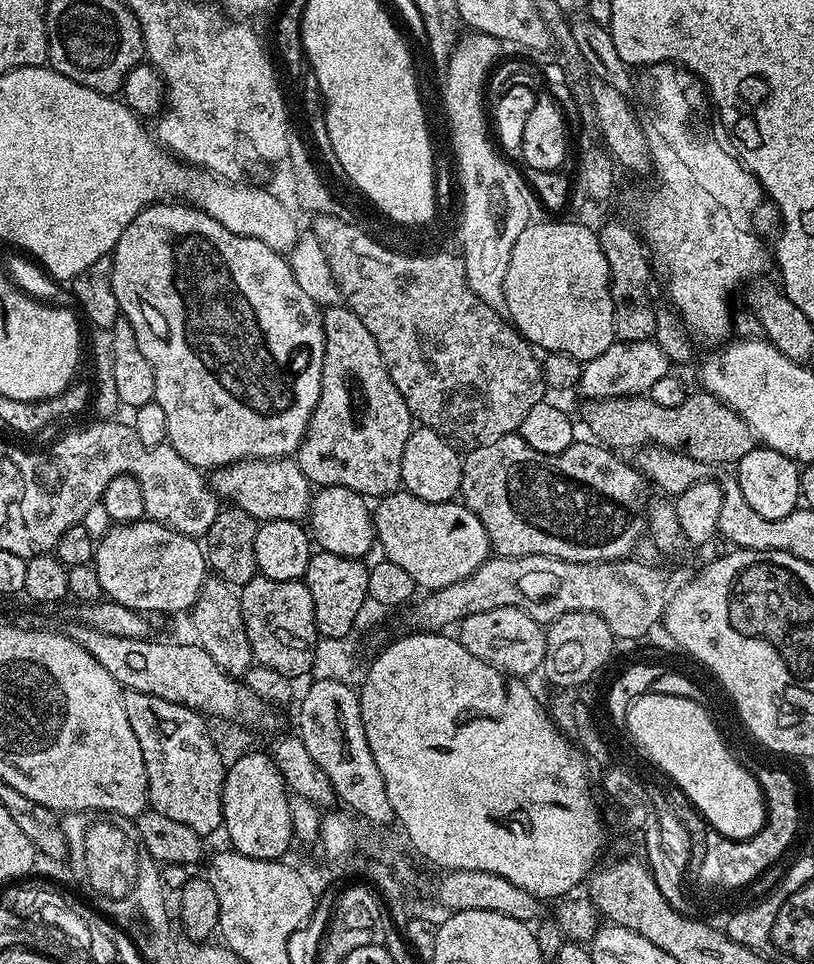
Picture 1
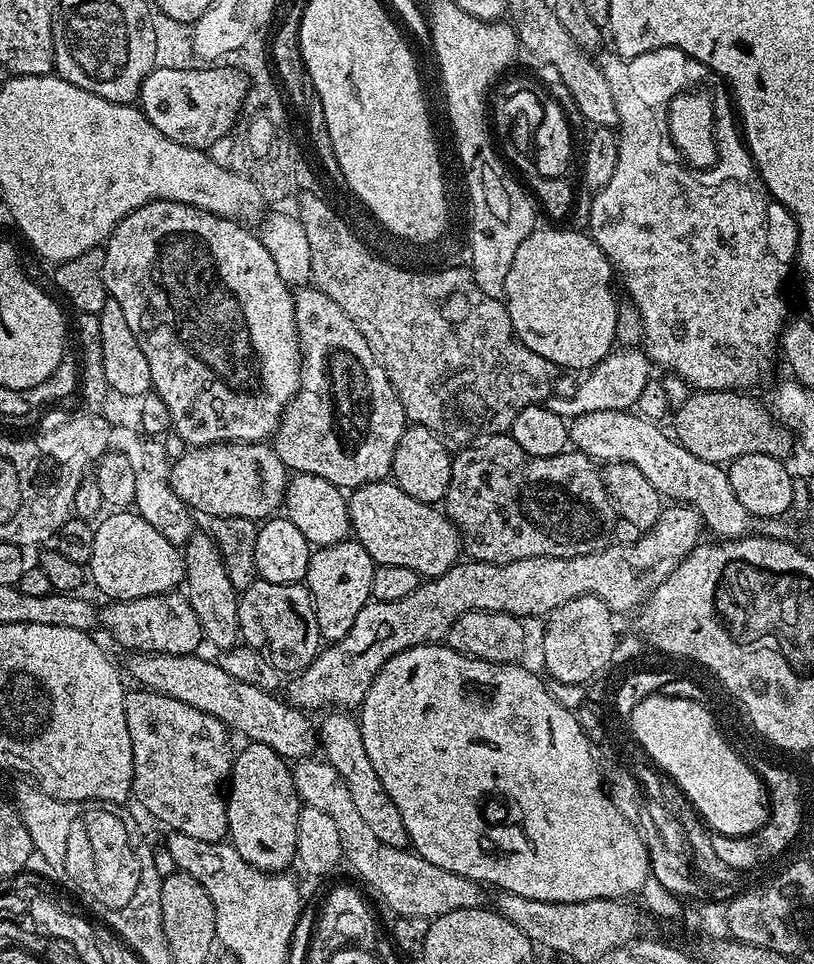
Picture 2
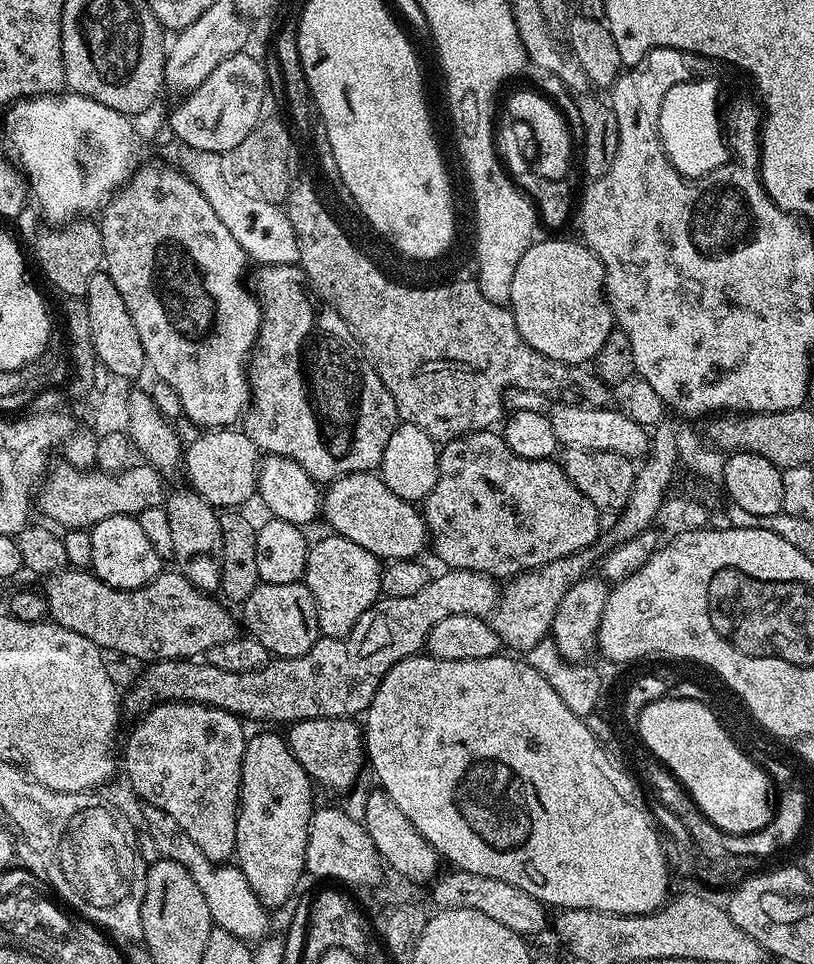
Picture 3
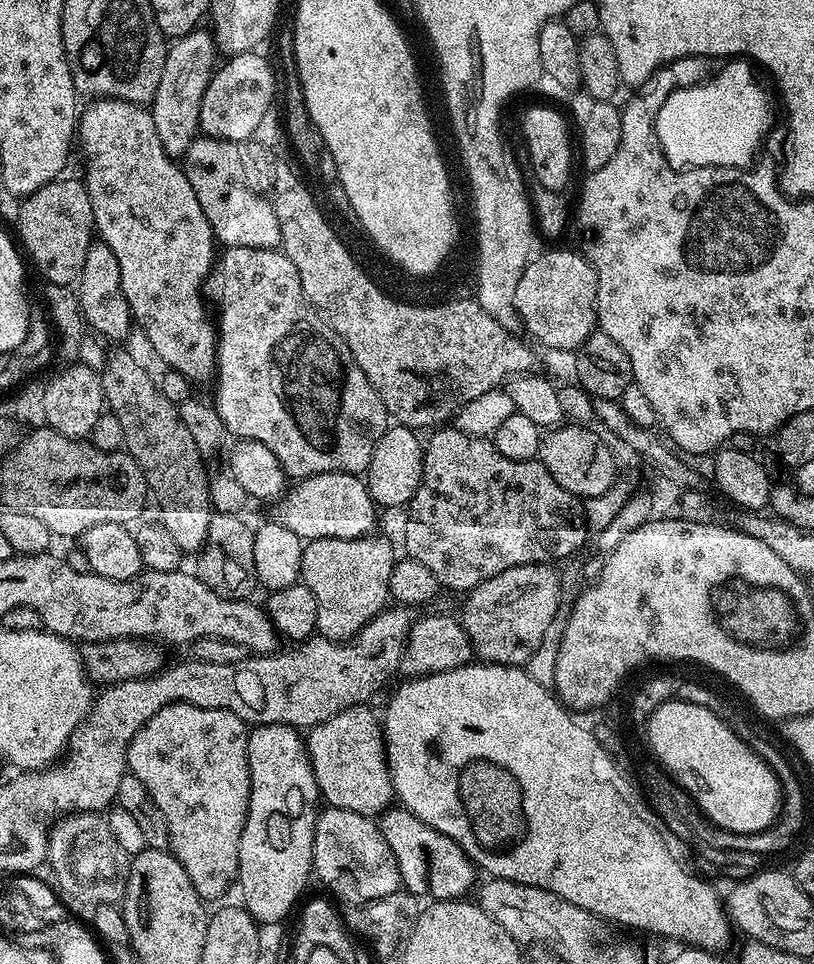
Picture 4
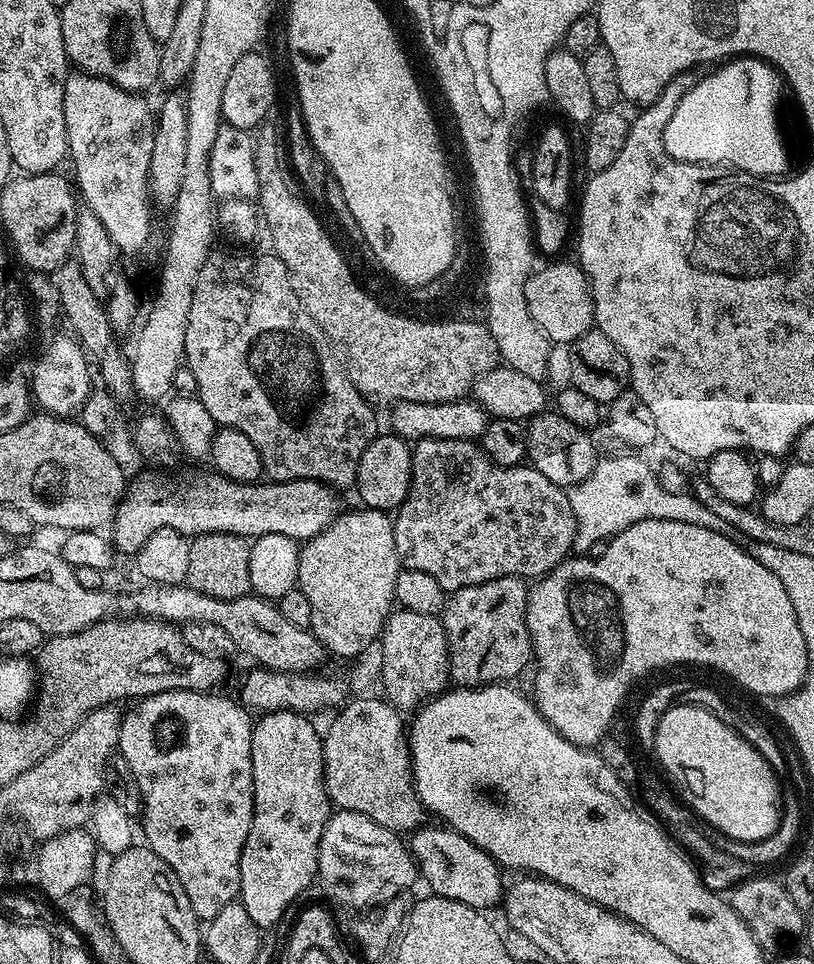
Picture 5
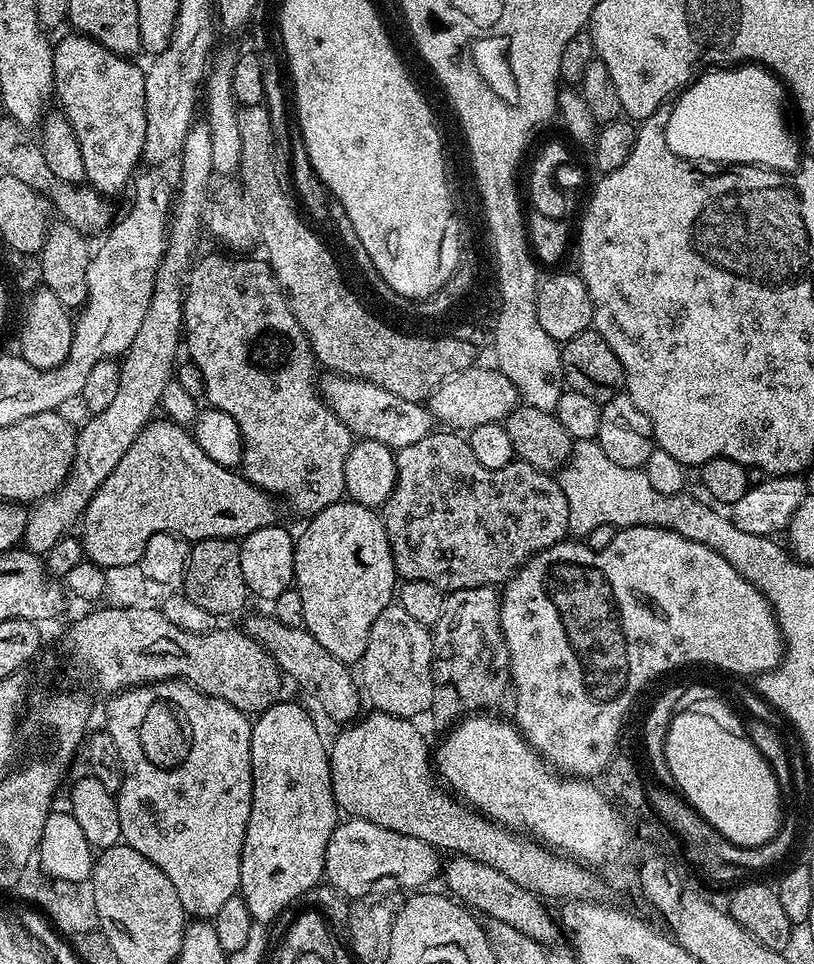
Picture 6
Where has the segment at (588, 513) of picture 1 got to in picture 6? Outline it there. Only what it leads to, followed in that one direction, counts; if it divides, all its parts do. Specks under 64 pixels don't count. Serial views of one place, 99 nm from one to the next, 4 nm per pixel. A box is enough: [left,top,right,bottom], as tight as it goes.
[382,430,570,593]

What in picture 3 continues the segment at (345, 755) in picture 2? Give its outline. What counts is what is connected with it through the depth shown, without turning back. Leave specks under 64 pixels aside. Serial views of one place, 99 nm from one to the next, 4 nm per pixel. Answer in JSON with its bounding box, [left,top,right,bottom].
[362,790,442,885]

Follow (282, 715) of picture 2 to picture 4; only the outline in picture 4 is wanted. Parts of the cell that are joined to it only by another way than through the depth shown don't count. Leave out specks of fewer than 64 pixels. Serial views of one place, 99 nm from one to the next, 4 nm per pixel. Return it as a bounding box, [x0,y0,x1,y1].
[306,704,394,818]

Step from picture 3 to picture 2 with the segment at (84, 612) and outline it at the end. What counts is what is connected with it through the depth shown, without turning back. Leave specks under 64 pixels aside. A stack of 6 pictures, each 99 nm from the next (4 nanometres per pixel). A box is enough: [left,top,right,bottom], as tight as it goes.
[98,590,204,656]

